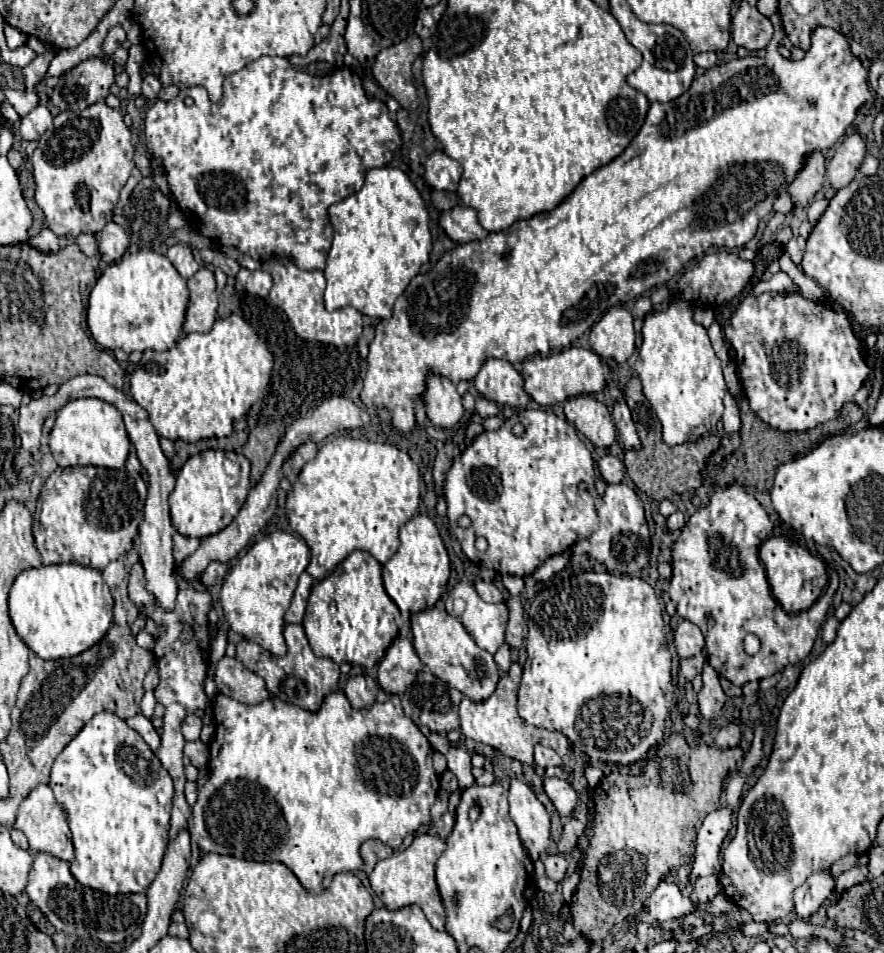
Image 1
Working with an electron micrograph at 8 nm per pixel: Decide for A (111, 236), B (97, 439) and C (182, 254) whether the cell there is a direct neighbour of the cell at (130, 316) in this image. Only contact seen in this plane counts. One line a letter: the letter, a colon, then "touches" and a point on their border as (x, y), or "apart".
A: touches (121, 257)
B: apart
C: touches (174, 267)

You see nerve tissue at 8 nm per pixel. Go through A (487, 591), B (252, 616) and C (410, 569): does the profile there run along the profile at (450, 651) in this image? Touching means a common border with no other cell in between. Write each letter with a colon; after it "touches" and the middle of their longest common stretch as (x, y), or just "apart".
A: apart
B: apart
C: touches (421, 610)

